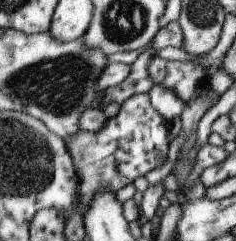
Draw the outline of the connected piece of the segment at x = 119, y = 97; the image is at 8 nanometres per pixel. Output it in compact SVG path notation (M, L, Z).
M152 48L146 50L130 65L130 74L120 83L105 90L104 106L108 104L121 105L127 98L135 94L147 93L154 85L148 67L151 58L156 53Z

